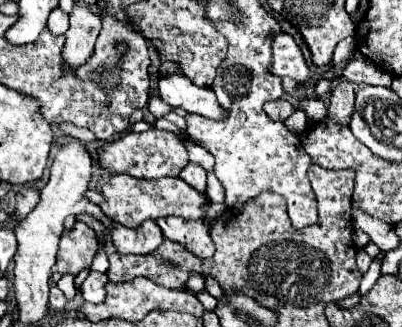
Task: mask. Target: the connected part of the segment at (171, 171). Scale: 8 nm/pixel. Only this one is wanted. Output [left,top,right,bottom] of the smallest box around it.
[97,129,189,179]

